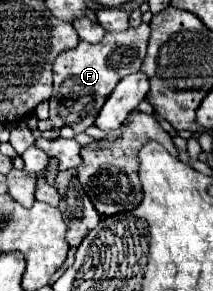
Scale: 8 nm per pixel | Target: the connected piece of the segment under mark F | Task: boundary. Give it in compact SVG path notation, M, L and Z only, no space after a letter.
M141 22L137 28L127 28L123 32L107 32L105 38L99 44L89 44L89 42L79 42L77 48L73 50L65 50L57 56L55 64L53 64L53 76L55 76L55 86L53 86L53 94L49 98L49 120L53 122L53 130L59 130L63 126L71 126L77 134L83 132L87 126L93 124L95 116L99 114L101 106L105 104L105 100L109 98L109 94L113 92L115 84L129 74L139 72L141 62L145 58L145 48L147 48L147 40L149 40L149 24Z

